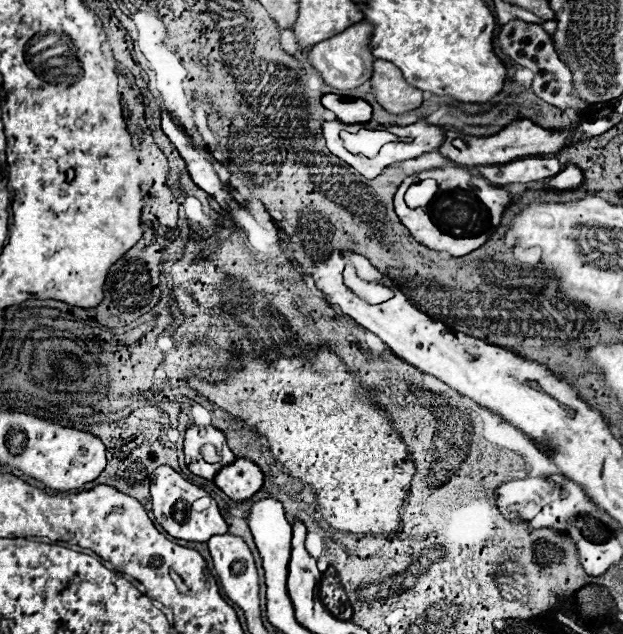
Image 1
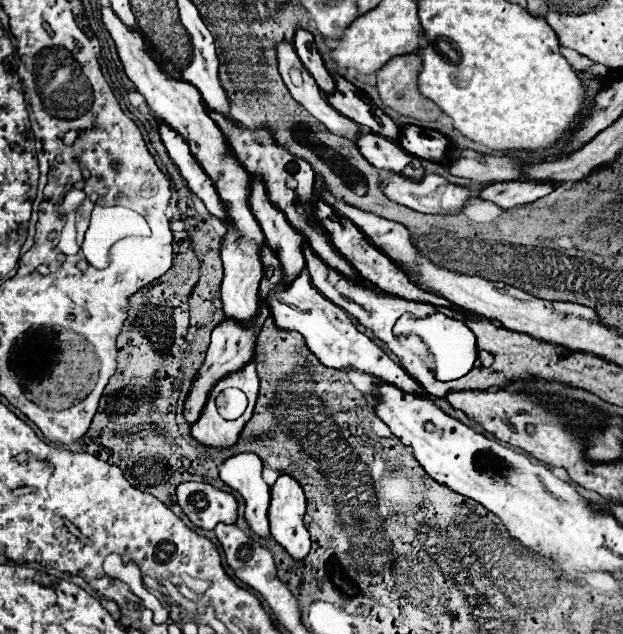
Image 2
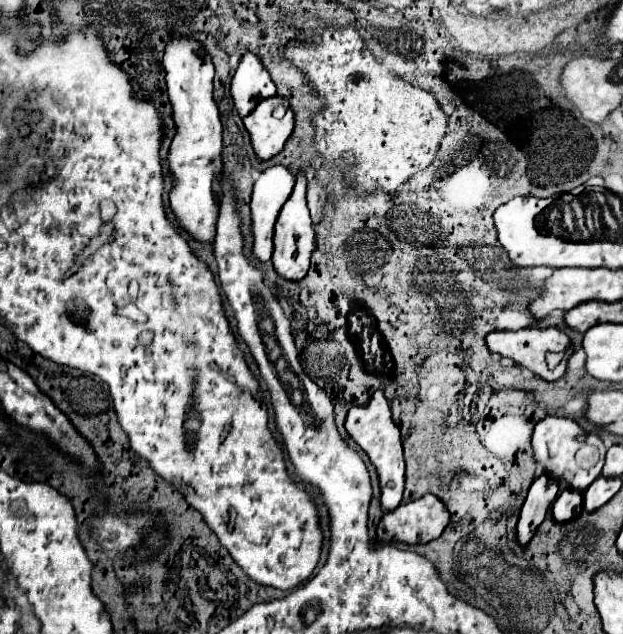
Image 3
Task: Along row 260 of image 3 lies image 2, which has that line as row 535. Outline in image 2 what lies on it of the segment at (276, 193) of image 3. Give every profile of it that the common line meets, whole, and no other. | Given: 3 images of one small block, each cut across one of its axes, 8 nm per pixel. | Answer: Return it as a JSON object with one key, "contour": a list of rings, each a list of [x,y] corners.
{"contour":[[[242,452],[218,466],[224,484],[232,486],[246,500],[246,520],[250,528],[266,538],[268,530],[268,506],[270,486],[262,480],[262,460],[252,452]]]}

